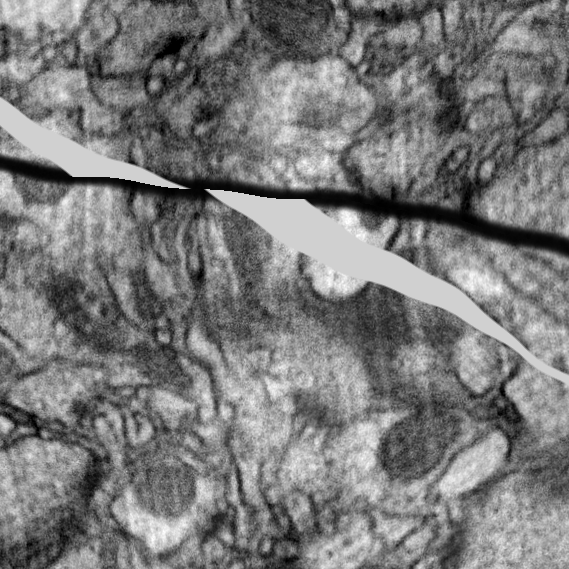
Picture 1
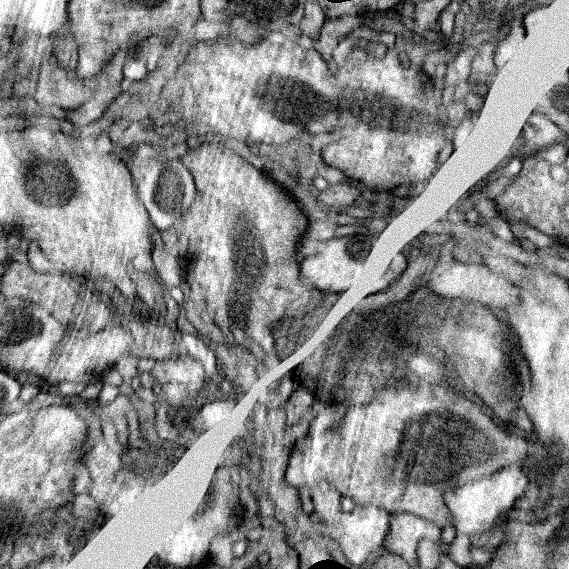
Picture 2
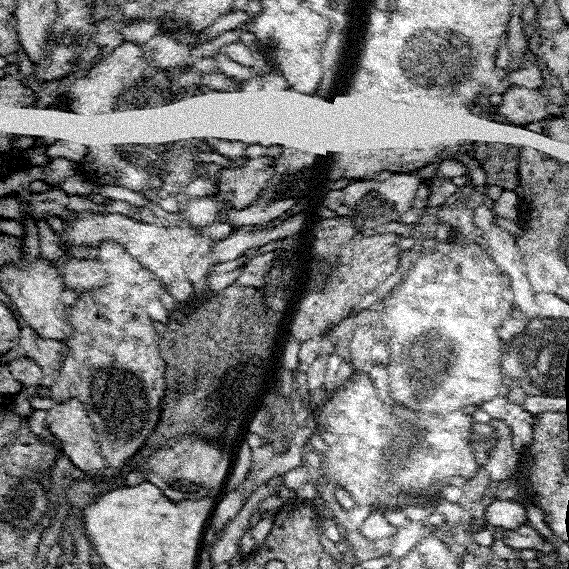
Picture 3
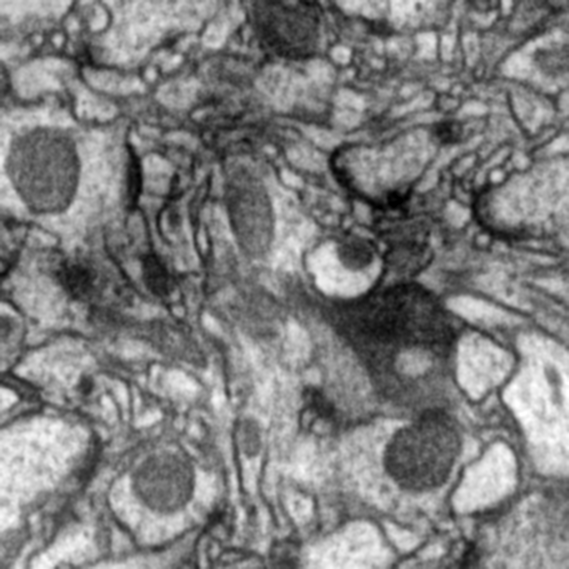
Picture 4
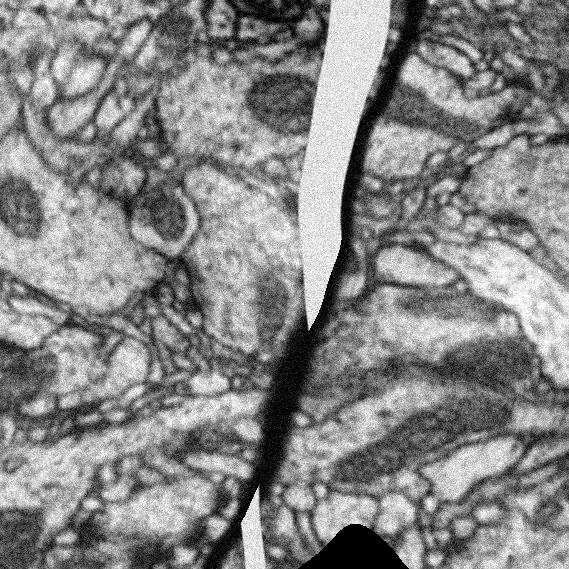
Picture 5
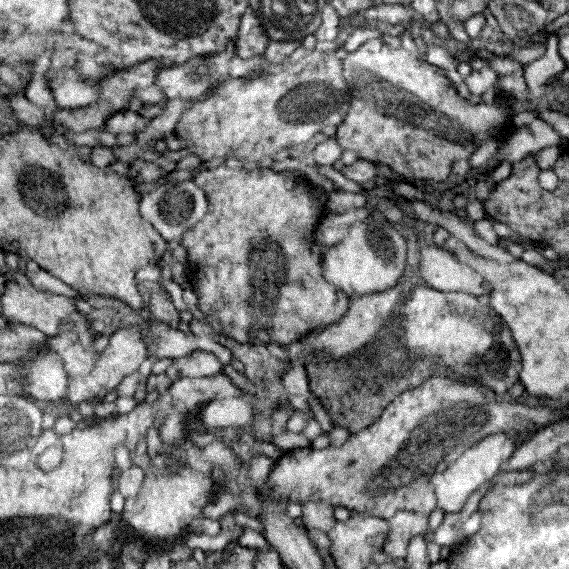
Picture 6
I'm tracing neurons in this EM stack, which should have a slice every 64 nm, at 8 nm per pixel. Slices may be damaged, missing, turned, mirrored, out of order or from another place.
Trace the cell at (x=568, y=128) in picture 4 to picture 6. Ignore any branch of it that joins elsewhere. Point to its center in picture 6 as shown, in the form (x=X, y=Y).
(x=525, y=141)

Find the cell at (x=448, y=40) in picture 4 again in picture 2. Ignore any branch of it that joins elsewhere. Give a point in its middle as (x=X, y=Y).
(x=428, y=14)

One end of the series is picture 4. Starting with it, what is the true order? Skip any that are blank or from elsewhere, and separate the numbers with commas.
4, 1, 3, 2, 6, 5

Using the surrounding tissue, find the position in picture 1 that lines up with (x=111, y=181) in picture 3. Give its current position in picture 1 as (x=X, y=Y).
(x=212, y=506)

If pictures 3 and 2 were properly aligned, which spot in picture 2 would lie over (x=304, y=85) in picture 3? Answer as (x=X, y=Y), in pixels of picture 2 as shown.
(x=117, y=343)

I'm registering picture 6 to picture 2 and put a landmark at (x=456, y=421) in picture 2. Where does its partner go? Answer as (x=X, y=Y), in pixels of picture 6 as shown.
(x=451, y=409)

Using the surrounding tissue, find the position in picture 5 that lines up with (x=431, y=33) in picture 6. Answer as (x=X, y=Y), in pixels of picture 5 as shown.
(x=446, y=35)

